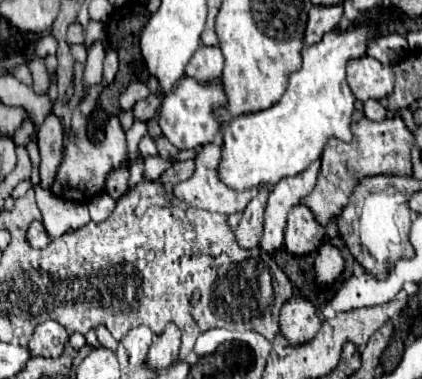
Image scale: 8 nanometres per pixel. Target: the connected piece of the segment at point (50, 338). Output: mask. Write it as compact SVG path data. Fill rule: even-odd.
M47 320L39 326L35 326L31 342L27 344L27 348L31 350L33 356L59 358L67 340L69 340L67 330L63 326L59 326L55 320Z

